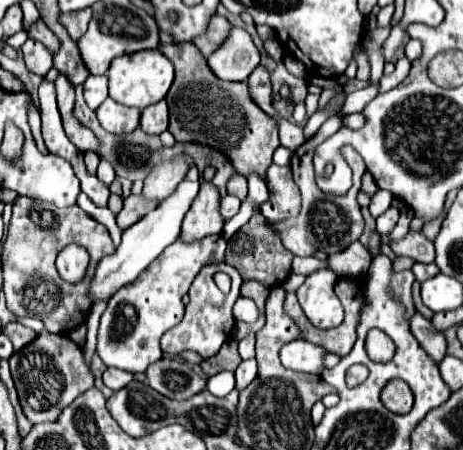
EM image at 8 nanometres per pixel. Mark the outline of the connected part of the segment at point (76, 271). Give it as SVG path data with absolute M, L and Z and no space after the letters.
M70 244L56 257L56 269L64 281L78 283L86 275L88 262L88 252L77 244Z

